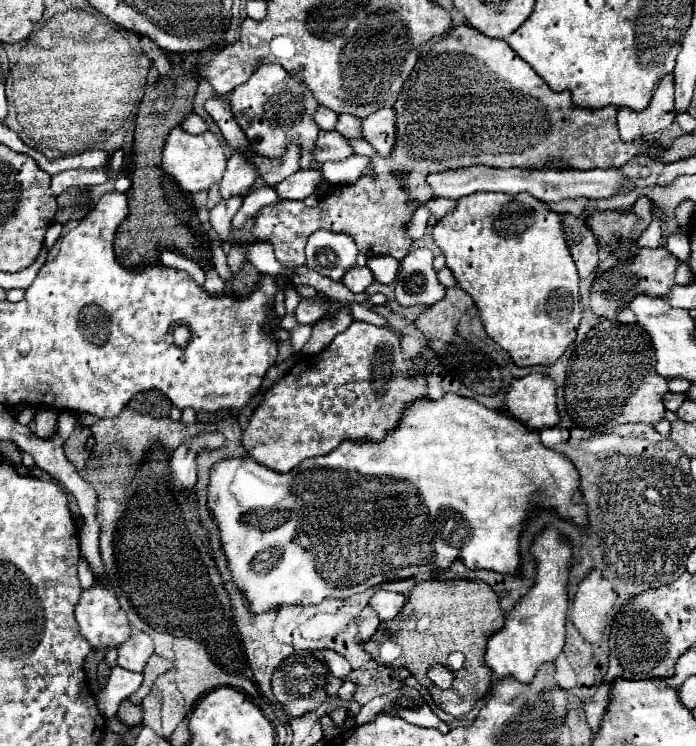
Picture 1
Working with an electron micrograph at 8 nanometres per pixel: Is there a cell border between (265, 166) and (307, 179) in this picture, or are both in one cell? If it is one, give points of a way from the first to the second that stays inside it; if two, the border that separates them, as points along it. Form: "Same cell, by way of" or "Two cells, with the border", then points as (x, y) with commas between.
Two cells, with the border (275, 189), (282, 181), (285, 181), (285, 178), (292, 176), (300, 169)

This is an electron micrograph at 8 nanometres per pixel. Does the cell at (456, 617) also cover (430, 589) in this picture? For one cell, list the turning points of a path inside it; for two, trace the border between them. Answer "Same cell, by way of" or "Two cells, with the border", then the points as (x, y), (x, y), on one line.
Same cell, by way of (446, 599)

